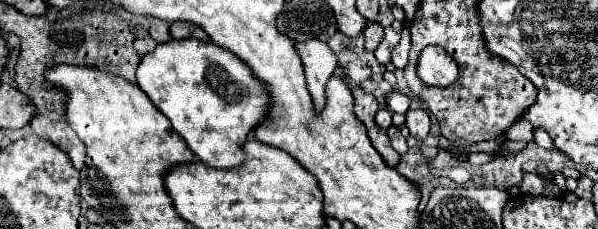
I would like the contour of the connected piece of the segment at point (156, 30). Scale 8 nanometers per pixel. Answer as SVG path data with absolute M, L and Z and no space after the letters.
M152 19L152 25L150 25L150 37L158 43L166 43L170 41L170 33L168 33L168 23L166 21L160 21L160 19Z

